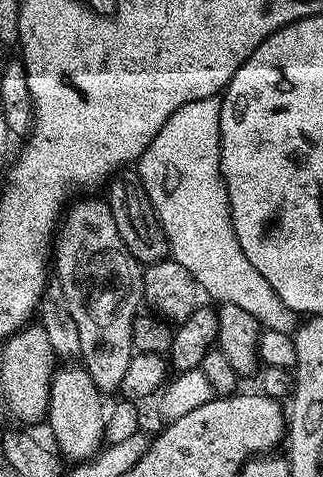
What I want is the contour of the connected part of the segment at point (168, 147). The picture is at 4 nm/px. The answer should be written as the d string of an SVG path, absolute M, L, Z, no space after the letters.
M220 98L200 99L183 105L183 109L176 111L163 125L163 129L159 129L136 164L135 170L141 174L139 186L155 209L157 220L169 242L171 259L187 269L201 291L203 289L213 297L216 300L214 302L233 304L246 310L260 321L264 330L292 334L299 323L296 312L285 306L279 295L267 284L263 273L259 273L259 269L255 269L255 265L247 261L247 253L243 253L235 237L225 179L221 175L222 126Z

